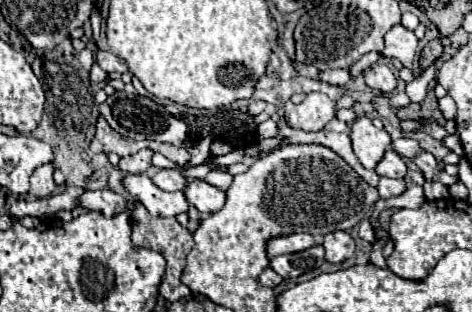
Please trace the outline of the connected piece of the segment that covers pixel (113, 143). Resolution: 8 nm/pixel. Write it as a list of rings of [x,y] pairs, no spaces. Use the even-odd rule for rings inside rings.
[[[101,115],[97,119],[97,129],[93,135],[93,143],[91,143],[91,151],[93,153],[117,153],[119,157],[125,155],[133,155],[137,151],[141,151],[143,143],[141,141],[131,141],[121,137],[117,131],[113,131],[109,127],[109,123],[105,123],[105,117]]]

